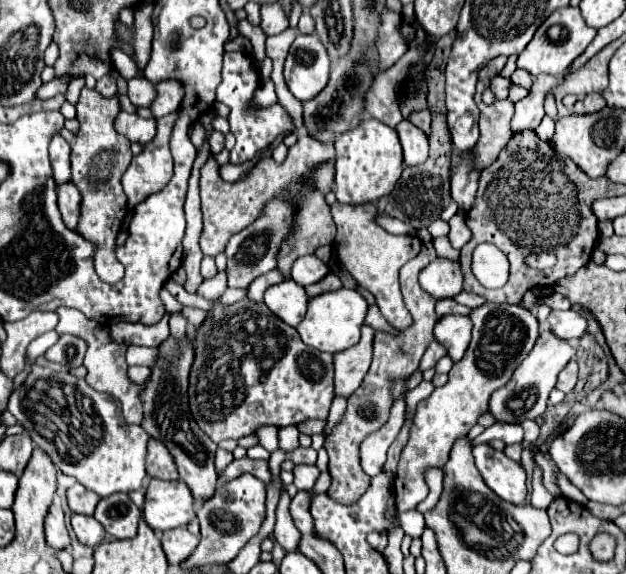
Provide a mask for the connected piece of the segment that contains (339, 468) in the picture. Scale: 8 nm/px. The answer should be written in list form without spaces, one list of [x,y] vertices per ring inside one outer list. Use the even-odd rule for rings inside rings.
[[[430,243],[422,245],[420,253],[410,259],[402,269],[400,269],[400,285],[402,285],[402,295],[404,303],[409,306],[414,323],[406,329],[400,329],[396,335],[384,333],[384,331],[376,331],[374,335],[374,359],[372,365],[362,381],[362,385],[356,389],[354,395],[350,395],[348,399],[348,409],[346,415],[342,419],[342,423],[334,429],[334,433],[328,437],[326,441],[326,451],[330,457],[328,463],[328,471],[332,475],[332,485],[328,489],[328,495],[342,503],[342,505],[352,505],[370,485],[370,477],[364,473],[362,465],[360,465],[360,445],[362,441],[378,431],[382,425],[386,425],[388,417],[390,417],[390,377],[406,377],[410,373],[414,373],[418,369],[418,363],[426,351],[426,347],[432,343],[434,339],[434,323],[436,323],[436,311],[434,311],[434,297],[430,293],[426,293],[420,285],[418,285],[418,271],[422,267],[426,267],[426,263],[434,261],[436,251]]]

